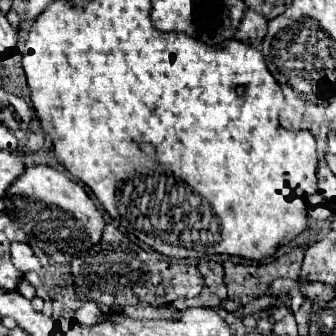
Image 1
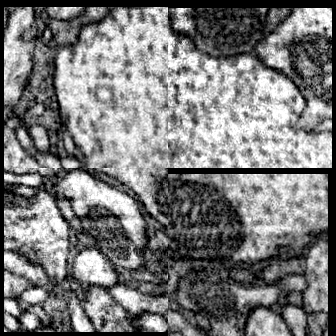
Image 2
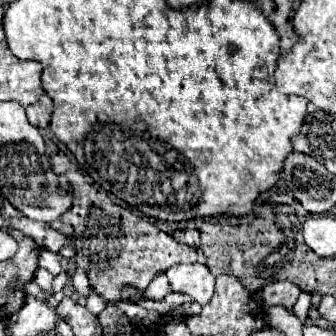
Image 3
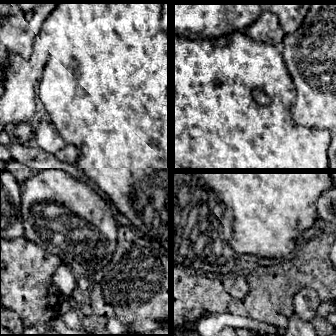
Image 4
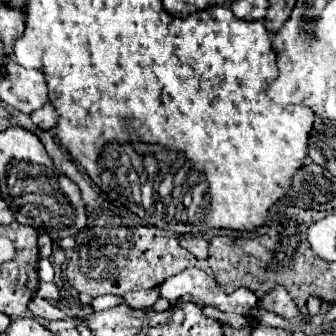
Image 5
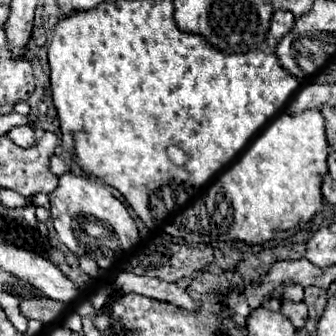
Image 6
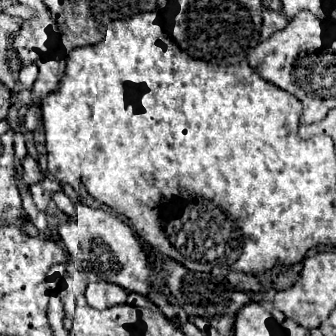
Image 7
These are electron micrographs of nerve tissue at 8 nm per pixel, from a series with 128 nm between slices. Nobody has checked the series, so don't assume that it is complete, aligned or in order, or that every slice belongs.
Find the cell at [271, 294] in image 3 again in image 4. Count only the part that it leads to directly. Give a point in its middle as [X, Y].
[299, 329]

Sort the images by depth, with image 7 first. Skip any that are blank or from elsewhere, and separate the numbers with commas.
7, 2, 6, 1, 4, 5, 3

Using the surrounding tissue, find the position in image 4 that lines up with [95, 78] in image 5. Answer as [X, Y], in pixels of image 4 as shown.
[101, 94]

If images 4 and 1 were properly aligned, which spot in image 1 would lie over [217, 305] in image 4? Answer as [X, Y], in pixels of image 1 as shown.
[184, 281]

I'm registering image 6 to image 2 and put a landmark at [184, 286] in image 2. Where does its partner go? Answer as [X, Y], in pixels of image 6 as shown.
[179, 276]

